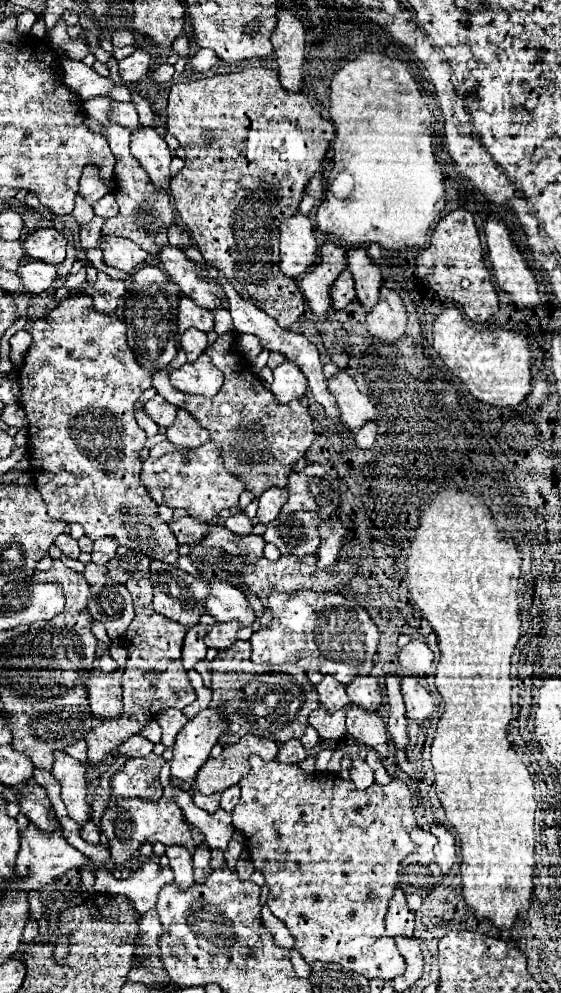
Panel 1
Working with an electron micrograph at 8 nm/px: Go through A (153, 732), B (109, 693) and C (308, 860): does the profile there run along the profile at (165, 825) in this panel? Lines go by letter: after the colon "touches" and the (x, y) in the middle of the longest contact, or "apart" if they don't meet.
A: apart
B: apart
C: apart

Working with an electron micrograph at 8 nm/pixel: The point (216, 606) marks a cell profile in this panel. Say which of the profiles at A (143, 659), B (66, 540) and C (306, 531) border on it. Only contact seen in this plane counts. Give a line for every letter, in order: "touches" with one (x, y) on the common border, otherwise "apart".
A: apart
B: apart
C: apart

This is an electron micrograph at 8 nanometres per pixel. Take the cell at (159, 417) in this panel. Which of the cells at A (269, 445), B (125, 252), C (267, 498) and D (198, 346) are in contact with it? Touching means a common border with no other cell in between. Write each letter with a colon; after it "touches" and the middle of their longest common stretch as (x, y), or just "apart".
A: touches (167, 400)
B: apart
C: apart
D: apart

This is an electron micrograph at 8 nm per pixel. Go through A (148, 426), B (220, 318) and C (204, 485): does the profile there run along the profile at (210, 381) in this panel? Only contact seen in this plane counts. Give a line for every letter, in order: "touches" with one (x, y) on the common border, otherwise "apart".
A: apart
B: apart
C: apart

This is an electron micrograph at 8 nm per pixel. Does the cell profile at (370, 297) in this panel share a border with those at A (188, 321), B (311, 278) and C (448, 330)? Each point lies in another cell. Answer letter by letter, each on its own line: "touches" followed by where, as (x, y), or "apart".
A: apart
B: touches (346, 257)
C: apart

